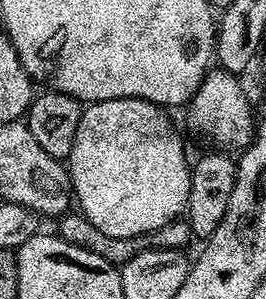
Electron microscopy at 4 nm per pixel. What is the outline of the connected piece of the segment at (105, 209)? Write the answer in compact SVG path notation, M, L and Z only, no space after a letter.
M140 97L93 101L85 108L66 168L72 178L72 192L79 212L105 235L137 237L153 233L166 227L166 223L177 220L188 208L192 178L190 157L188 161L184 141L164 113L167 112L161 106Z

